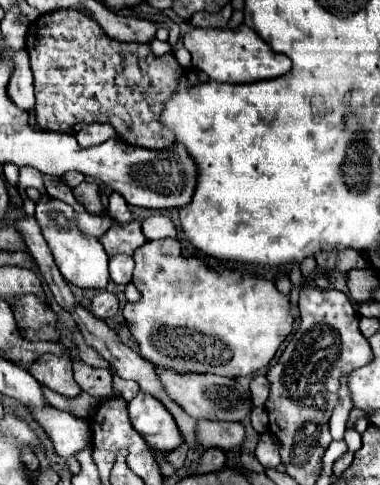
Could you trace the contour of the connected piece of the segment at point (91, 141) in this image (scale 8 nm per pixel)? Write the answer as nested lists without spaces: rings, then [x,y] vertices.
[[[92,123],[92,125],[84,125],[78,131],[78,143],[80,147],[92,147],[98,143],[104,143],[104,139],[116,137],[116,133],[112,131],[112,127],[102,125],[102,123]]]

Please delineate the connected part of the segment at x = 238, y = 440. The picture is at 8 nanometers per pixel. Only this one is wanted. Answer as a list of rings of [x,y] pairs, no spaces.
[[[198,421],[198,439],[208,447],[220,449],[234,449],[242,447],[246,439],[246,431],[240,423],[212,423],[212,421]]]

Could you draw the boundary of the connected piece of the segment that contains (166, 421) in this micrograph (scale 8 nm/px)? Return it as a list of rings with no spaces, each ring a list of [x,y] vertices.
[[[140,391],[128,403],[128,415],[132,427],[142,435],[150,449],[170,453],[184,443],[176,421],[168,413],[168,409],[152,395],[144,395]]]

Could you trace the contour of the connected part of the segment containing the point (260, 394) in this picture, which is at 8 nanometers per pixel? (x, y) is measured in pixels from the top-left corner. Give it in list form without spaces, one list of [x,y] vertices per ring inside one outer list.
[[[258,375],[252,379],[250,383],[250,393],[252,393],[252,403],[256,407],[262,407],[266,401],[268,401],[268,395],[270,395],[270,383],[264,375]]]

